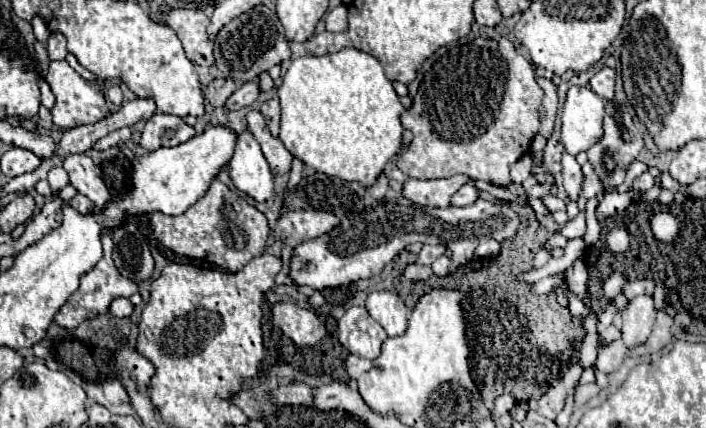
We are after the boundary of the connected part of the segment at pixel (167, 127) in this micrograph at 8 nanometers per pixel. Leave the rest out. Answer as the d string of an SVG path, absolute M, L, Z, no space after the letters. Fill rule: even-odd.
M157 113L145 123L139 145L147 151L155 151L159 147L173 147L173 145L185 143L193 135L195 135L195 129L189 127L181 117Z

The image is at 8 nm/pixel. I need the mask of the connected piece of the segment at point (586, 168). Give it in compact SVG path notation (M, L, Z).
M585 163L585 165L583 165L583 173L585 173L585 185L583 185L581 199L577 201L577 205L579 205L581 211L585 211L585 203L587 203L587 199L591 199L591 197L595 197L599 191L603 191L603 189L601 189L603 183L595 177L591 163Z

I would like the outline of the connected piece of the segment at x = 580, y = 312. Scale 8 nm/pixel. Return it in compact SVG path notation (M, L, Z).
M569 293L569 311L571 311L573 317L579 317L579 319L583 319L587 315L587 309L585 309L583 301L579 301L573 293Z

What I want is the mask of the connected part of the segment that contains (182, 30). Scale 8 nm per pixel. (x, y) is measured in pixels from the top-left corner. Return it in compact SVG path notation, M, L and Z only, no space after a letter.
M173 9L165 15L165 25L177 33L191 63L203 67L211 67L215 63L213 39L207 35L209 17L203 11Z

